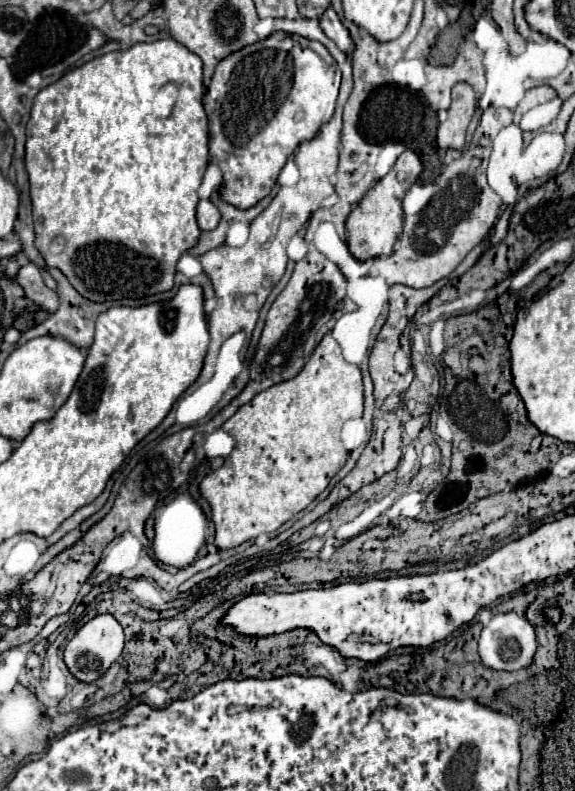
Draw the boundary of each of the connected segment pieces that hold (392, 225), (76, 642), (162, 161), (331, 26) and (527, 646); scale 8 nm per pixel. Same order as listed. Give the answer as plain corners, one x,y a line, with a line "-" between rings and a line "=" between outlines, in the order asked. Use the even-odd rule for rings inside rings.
406,149
396,165
390,169
390,173
386,177
382,177
372,189
368,189
368,193
364,195
364,199
358,203
358,207
348,215
346,219
346,231
348,231
348,249
350,253
360,259
372,259
372,257
380,257
380,255
390,255
394,251
398,233
402,231
402,199
406,195
406,191
414,185
414,181
418,179
422,171
422,163
418,159
418,155
410,149
=
102,613
102,615
96,615
94,619
90,619
70,639
70,643
64,649
64,661
66,661
70,673
76,679
80,679
84,683
92,683
92,681
96,681
98,677
102,677
108,671
108,667
120,657
122,649
124,649
124,631
122,631
122,625
110,613
=
172,37
158,39
152,43
136,43
126,51
114,51
100,55
78,69
72,69
56,83
44,87
32,105
30,121
26,125
26,171
30,177
30,197
32,215
36,229
36,247
44,255
48,267
58,267
70,281
70,285
86,299
102,303
116,301
122,297
140,299
146,295
156,295
172,289
176,263
180,255
190,249
200,235
196,223
198,187
202,183
208,165
208,119
202,107
202,97
206,89
202,83
202,59
190,49
182,47
=
328,9
322,17
320,17
320,27
322,31
338,45
340,51
344,51
346,55
350,55
354,51
354,39
350,35
350,31
342,25
342,21
338,19
338,15
334,13
334,9
=
514,611
494,615
492,621
482,629
478,639
478,653
482,663
490,669
502,669
502,671
518,671
522,667
528,667
532,663
536,647
538,645
532,625

